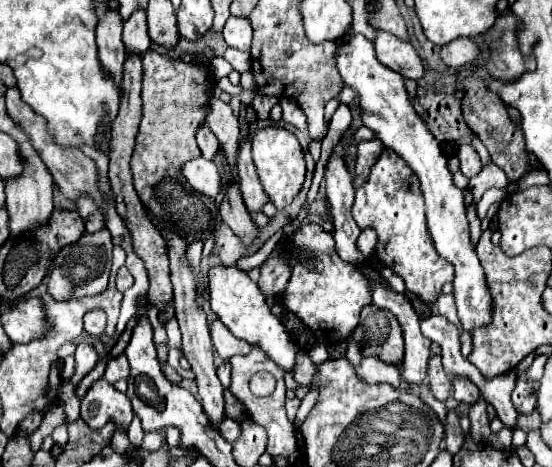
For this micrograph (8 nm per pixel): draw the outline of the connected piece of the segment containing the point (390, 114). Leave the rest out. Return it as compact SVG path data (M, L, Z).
M354 34L348 42L338 44L336 68L342 80L358 92L362 122L378 134L386 148L402 156L420 178L420 188L426 198L428 232L434 240L434 248L438 256L442 256L454 266L454 300L458 306L458 318L462 328L466 332L472 332L474 328L488 326L492 322L492 296L484 278L484 270L478 262L474 244L470 242L470 224L466 218L464 192L454 186L452 174L446 168L446 158L442 156L436 138L426 128L424 120L414 112L414 106L406 94L404 78L378 62L374 44L362 34Z

